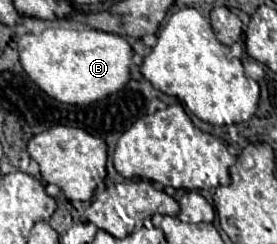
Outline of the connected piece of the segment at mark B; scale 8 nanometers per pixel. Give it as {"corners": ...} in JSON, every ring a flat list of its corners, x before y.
{"corners":[[25,18,27,35,19,39,19,59,23,59,25,73,53,99,69,105,89,105,117,93,129,81,129,67,133,49,125,37,95,29,49,29,52,21]]}

